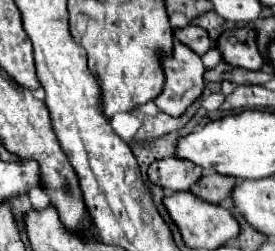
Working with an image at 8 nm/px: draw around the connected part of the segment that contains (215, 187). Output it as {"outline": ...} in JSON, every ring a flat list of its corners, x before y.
{"outline":[[205,174,199,178,199,182,193,186,193,194,209,204,217,204,221,200,225,200,231,190,233,190,235,180,229,180,229,176,213,176,213,174]]}

